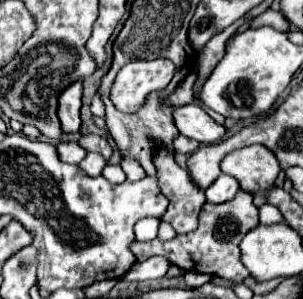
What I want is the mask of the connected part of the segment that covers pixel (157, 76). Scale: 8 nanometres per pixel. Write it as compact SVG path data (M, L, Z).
M164 58L130 62L118 72L110 98L122 112L136 112L150 92L164 90L170 84L174 72L176 66Z

